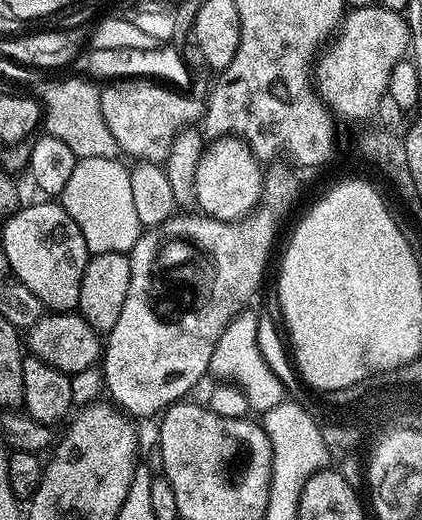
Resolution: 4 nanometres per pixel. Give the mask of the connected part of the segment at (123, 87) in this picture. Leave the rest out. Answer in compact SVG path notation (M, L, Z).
M115 79L104 85L107 86L99 89L101 115L105 115L105 123L109 131L113 131L113 139L117 139L120 150L136 157L139 163L166 162L175 138L203 116L202 100L174 93L171 90L174 88L151 79Z

